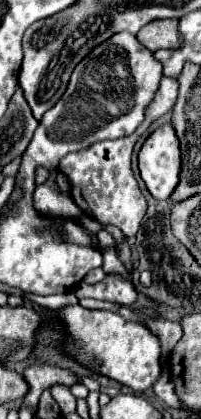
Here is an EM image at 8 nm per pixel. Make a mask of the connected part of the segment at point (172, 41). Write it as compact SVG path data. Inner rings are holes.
M153 20L139 30L137 40L151 52L159 48L177 50L179 46L183 46L183 38L179 32L179 20Z

